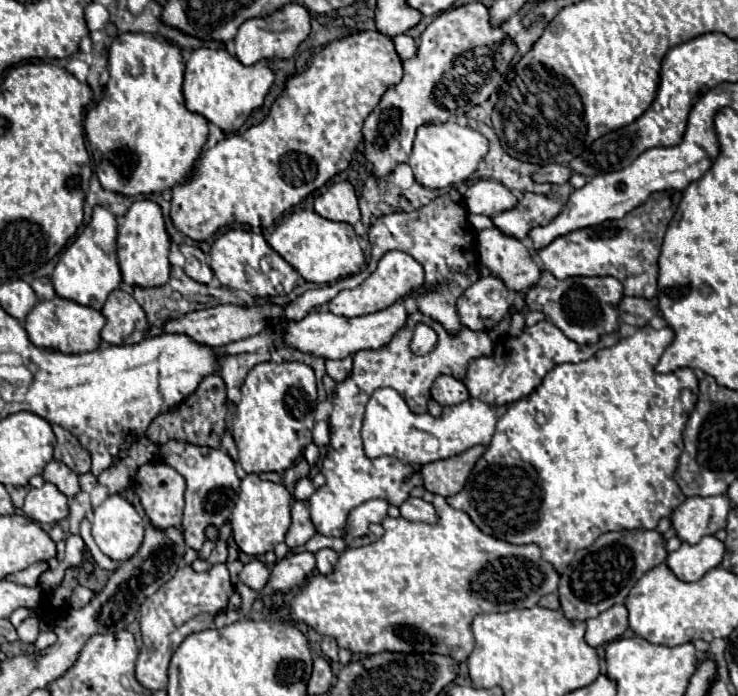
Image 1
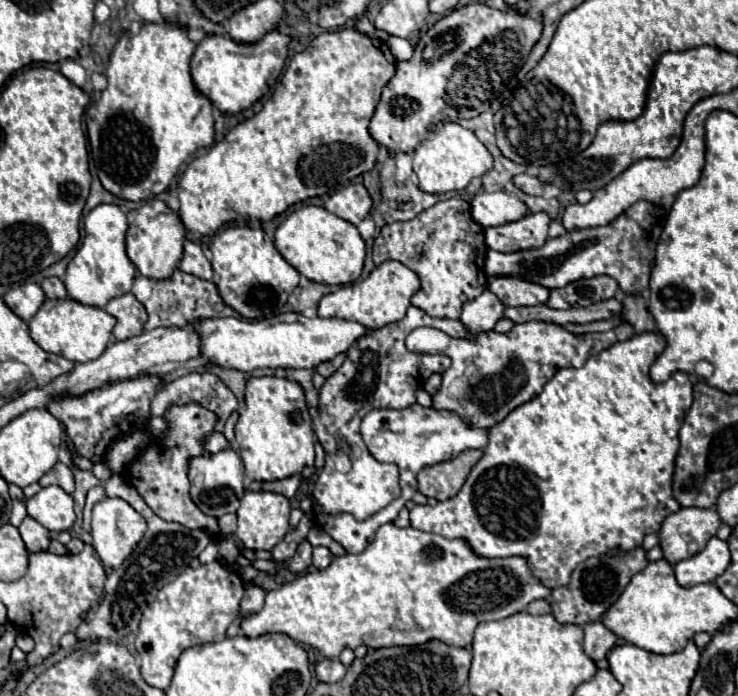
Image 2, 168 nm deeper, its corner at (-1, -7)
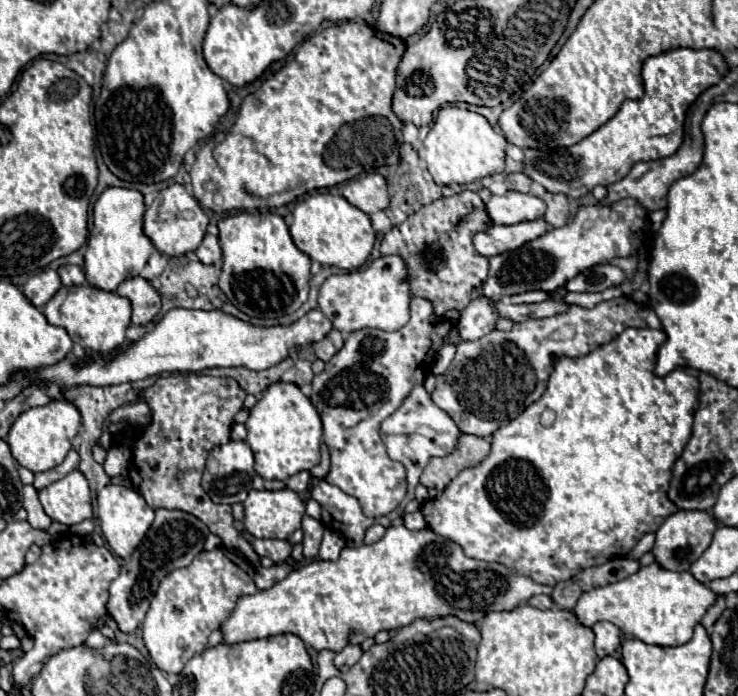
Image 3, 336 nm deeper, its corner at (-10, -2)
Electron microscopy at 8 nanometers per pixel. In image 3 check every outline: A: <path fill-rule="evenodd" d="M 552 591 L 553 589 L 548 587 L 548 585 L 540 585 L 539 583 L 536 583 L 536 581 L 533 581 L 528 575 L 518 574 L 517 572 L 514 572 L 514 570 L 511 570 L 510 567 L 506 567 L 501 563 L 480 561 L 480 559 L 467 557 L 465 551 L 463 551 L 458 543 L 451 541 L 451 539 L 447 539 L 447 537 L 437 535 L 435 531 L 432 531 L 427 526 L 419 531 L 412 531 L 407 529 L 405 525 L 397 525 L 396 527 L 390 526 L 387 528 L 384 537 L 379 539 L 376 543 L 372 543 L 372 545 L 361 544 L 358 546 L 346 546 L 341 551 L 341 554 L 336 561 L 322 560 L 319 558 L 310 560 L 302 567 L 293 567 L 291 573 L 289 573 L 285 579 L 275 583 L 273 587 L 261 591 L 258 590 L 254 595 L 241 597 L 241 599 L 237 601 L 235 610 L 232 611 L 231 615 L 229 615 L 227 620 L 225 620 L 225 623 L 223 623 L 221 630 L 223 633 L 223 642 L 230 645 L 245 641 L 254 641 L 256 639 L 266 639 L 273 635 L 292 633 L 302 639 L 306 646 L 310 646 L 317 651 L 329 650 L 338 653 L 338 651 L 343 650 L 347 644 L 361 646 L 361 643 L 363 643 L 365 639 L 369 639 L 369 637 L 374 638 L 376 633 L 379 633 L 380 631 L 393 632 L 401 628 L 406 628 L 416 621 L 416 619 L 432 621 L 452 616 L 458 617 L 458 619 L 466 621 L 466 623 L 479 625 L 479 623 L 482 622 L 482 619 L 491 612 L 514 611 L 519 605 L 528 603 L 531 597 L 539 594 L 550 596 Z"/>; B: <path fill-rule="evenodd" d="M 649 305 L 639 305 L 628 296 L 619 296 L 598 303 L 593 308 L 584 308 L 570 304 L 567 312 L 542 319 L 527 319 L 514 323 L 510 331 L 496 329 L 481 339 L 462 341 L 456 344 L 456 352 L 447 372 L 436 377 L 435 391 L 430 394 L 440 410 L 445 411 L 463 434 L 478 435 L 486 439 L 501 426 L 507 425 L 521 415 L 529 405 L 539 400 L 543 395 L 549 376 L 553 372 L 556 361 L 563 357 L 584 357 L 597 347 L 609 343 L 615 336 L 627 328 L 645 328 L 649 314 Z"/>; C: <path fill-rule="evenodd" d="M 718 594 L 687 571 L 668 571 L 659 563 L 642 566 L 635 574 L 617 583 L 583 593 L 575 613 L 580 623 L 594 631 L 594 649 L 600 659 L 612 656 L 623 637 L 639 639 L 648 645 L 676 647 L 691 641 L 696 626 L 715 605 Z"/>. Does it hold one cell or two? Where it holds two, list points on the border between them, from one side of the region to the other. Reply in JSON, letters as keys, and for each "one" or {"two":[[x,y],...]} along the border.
{"A":"one","B":"one","C":{"two":[[591,627],[598,620],[606,620],[611,622],[623,636]]}}

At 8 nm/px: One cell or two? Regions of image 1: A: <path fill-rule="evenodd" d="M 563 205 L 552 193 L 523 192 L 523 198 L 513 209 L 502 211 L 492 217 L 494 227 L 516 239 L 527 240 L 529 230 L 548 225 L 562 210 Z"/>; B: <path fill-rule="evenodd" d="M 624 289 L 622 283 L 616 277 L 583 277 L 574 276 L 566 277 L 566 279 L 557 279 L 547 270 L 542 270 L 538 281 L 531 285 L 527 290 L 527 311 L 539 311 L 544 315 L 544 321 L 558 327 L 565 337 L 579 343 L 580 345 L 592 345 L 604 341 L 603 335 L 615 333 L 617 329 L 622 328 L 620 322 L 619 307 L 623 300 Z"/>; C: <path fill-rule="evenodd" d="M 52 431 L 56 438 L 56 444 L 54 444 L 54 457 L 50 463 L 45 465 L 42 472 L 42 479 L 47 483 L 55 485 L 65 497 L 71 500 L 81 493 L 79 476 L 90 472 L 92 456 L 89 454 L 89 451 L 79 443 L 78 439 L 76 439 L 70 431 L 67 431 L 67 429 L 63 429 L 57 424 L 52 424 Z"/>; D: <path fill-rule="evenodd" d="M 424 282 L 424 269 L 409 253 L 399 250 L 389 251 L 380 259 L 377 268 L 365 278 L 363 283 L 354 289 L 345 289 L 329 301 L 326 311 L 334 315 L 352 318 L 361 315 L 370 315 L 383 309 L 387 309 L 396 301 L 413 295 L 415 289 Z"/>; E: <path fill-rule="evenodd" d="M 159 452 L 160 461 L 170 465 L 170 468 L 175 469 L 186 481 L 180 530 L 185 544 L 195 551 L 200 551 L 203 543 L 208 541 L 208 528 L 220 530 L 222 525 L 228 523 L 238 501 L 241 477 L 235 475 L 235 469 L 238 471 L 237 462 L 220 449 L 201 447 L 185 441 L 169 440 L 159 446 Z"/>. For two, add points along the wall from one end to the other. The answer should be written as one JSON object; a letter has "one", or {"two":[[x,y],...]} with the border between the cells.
{"A":"one","B":"one","C":{"two":[[53,460],[66,464],[78,476]]},"D":"one","E":"one"}

